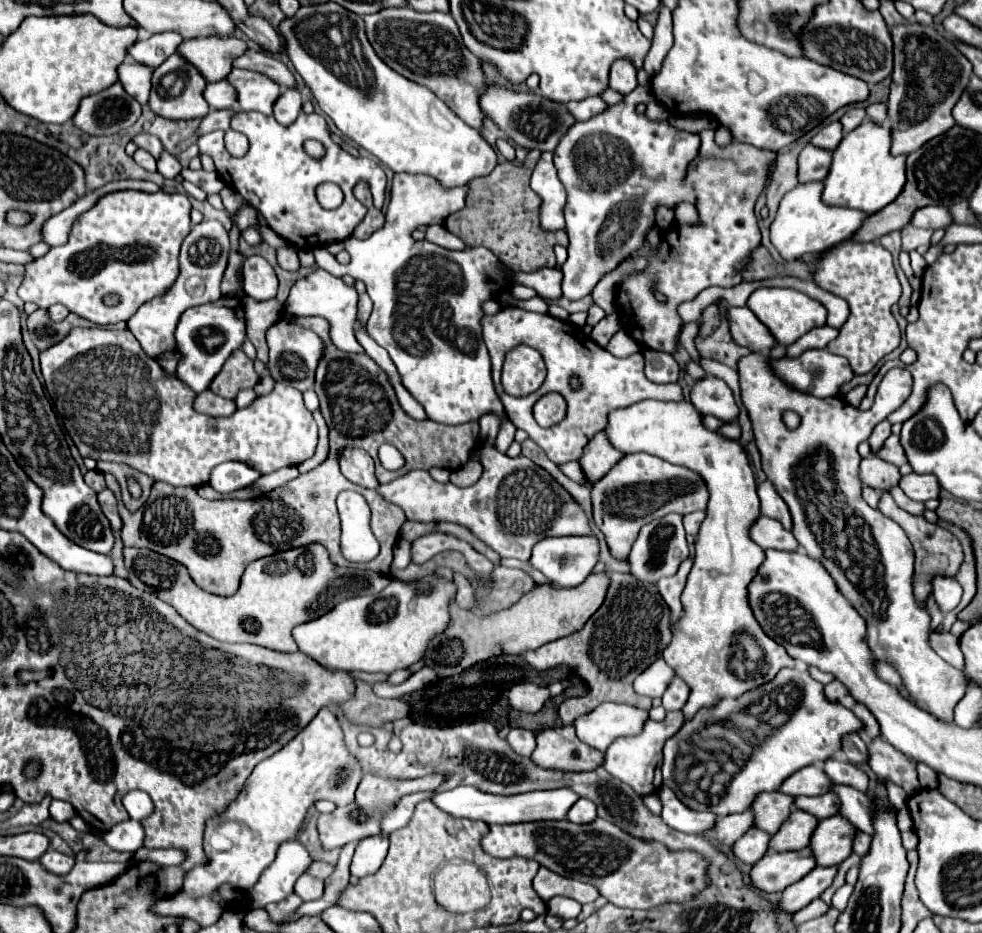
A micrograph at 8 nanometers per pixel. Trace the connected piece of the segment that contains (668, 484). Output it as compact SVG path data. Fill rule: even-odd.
M626 454L612 470L592 484L594 524L606 538L610 554L616 560L626 560L642 526L664 518L670 512L690 514L708 508L708 486L702 476L686 466L676 466L650 454Z

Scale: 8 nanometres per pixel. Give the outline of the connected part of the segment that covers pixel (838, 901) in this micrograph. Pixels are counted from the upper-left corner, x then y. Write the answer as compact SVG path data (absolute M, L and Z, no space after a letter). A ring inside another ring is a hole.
M844 884L842 888L838 888L838 890L834 892L834 896L832 896L832 906L842 912L842 910L846 908L846 902L848 902L850 894L852 894L852 886L850 886L850 884Z

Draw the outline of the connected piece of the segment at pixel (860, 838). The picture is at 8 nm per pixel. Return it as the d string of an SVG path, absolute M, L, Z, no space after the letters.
M856 832L856 836L854 836L854 846L852 846L852 850L858 854L858 856L864 856L866 852L868 852L868 848L870 848L870 834L864 834L864 832Z

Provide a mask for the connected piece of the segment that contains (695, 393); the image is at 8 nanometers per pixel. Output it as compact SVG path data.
M706 376L704 380L698 380L692 386L690 400L700 414L712 414L726 424L732 424L738 420L740 410L734 402L732 390L720 378Z

